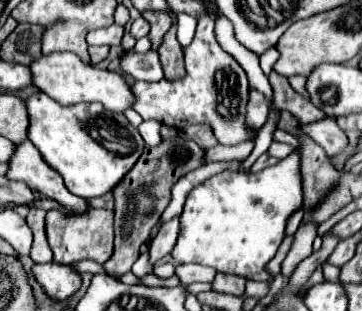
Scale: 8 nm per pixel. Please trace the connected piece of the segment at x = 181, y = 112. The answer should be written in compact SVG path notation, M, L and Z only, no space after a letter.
M201 18L197 22L195 38L185 48L185 68L187 76L179 82L163 78L159 82L135 82L131 86L131 90L139 94L139 104L135 104L135 110L141 118L157 120L175 130L183 130L193 124L209 124L219 144L227 146L253 140L255 136L245 124L249 102L247 74L239 62L219 46L213 18Z

